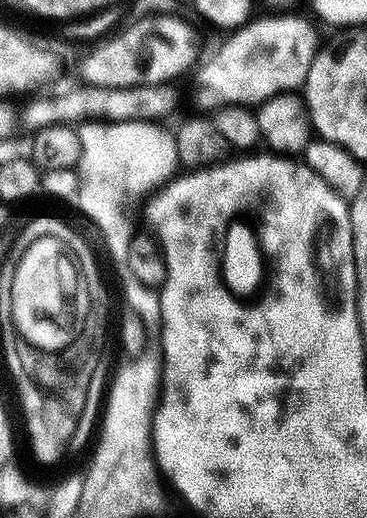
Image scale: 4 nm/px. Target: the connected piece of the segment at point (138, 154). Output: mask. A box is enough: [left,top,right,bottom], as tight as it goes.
[78,120,180,254]

